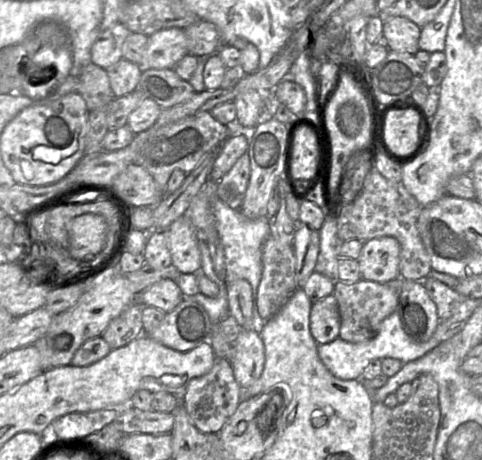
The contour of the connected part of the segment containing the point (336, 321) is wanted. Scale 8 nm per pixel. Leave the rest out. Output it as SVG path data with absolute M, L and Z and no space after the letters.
M333 294L312 304L310 331L318 344L329 343L339 337L340 316Z

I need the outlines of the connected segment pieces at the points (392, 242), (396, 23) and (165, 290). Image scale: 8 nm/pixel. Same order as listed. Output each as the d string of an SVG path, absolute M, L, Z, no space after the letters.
M384 236L364 242L357 261L364 280L387 283L400 278L400 244L393 237Z
M394 16L384 19L383 34L391 51L415 55L419 50L420 33L421 28L405 17Z
M163 279L141 292L137 302L143 306L154 306L168 313L183 299L184 295L178 284L172 279Z

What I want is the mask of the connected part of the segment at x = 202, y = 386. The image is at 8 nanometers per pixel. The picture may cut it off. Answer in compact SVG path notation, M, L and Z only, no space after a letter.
M216 359L208 373L191 379L181 402L199 431L218 434L241 402L241 386L236 381L230 361Z

